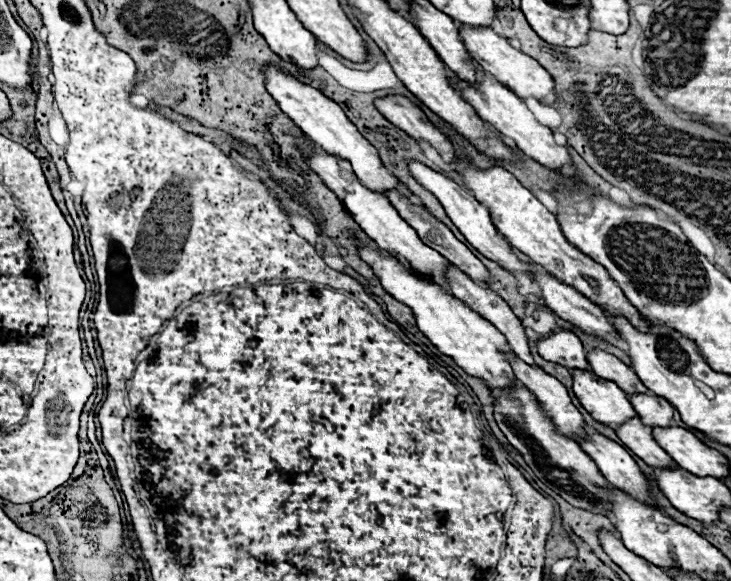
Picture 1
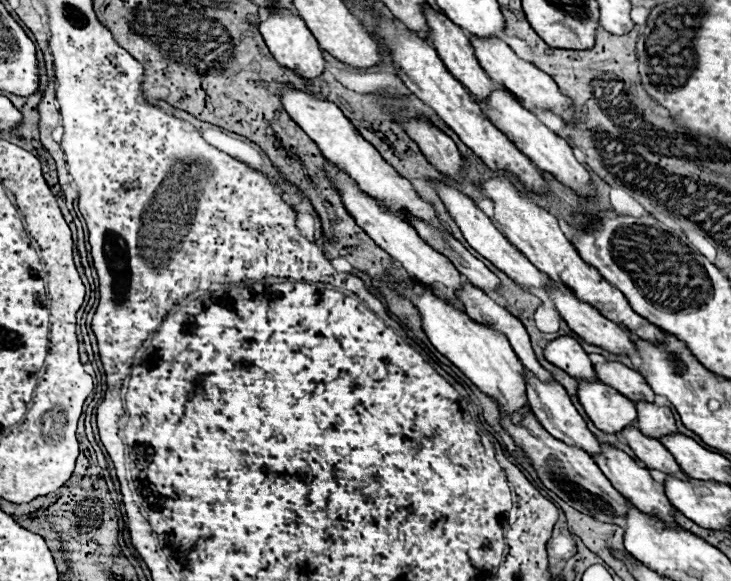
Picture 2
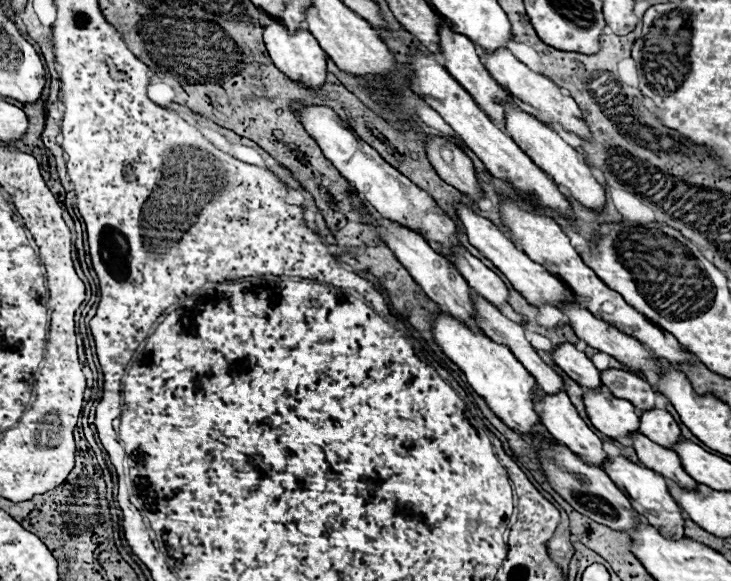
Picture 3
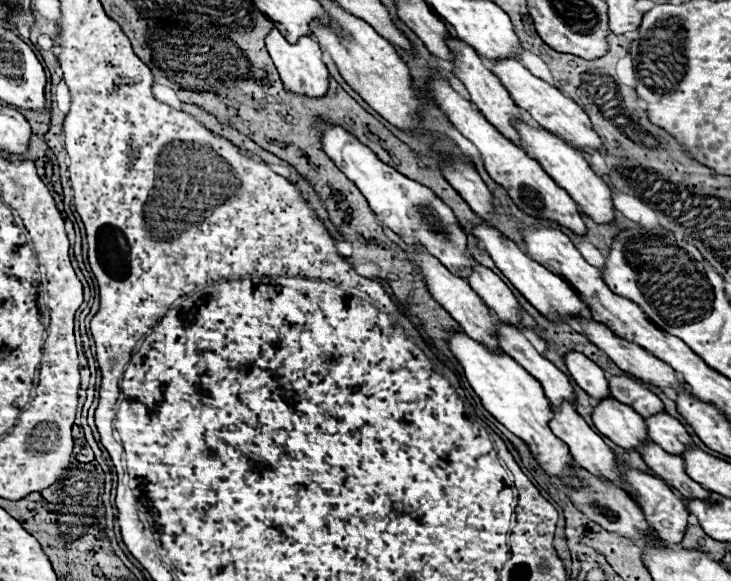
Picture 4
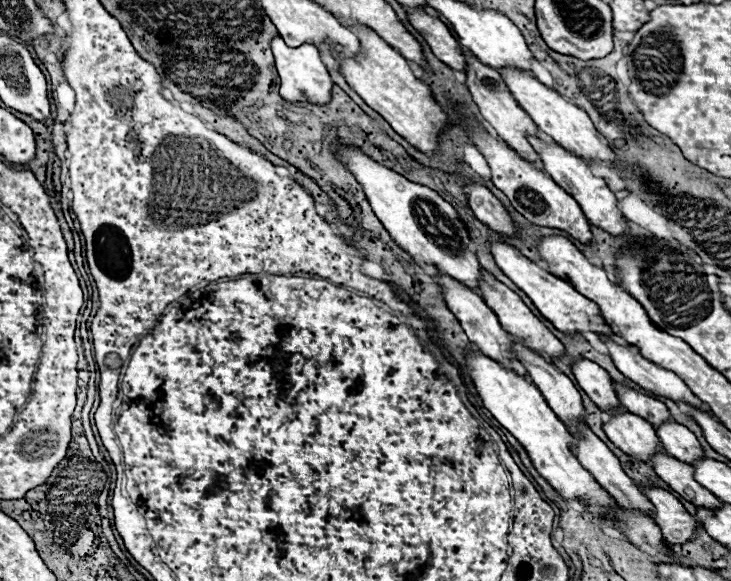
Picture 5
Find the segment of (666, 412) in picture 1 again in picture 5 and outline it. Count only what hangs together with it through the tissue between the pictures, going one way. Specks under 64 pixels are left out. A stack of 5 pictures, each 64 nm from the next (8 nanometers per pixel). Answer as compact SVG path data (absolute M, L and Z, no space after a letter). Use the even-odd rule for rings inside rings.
M674 420L662 422L660 426L656 426L656 434L658 434L662 448L670 456L674 456L686 464L690 464L702 456L702 448L700 448L696 436L686 426L682 426Z

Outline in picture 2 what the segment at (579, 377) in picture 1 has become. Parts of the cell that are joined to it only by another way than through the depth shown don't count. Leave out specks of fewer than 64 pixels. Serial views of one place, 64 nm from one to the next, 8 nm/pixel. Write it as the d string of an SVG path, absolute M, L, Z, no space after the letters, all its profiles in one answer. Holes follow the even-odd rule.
M578 380L578 398L590 420L604 432L618 434L636 420L634 402L600 380Z

